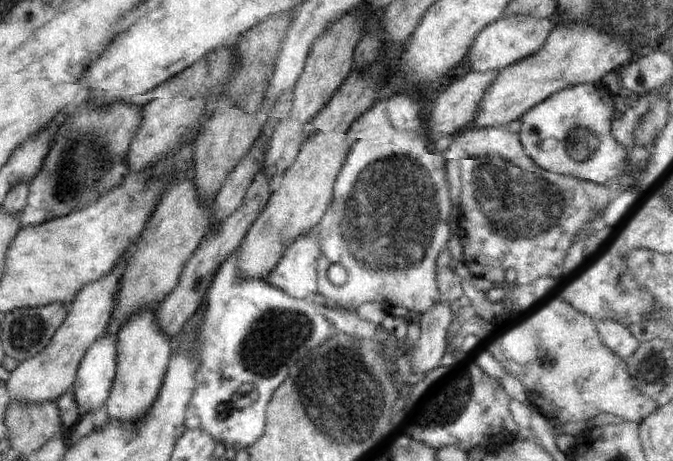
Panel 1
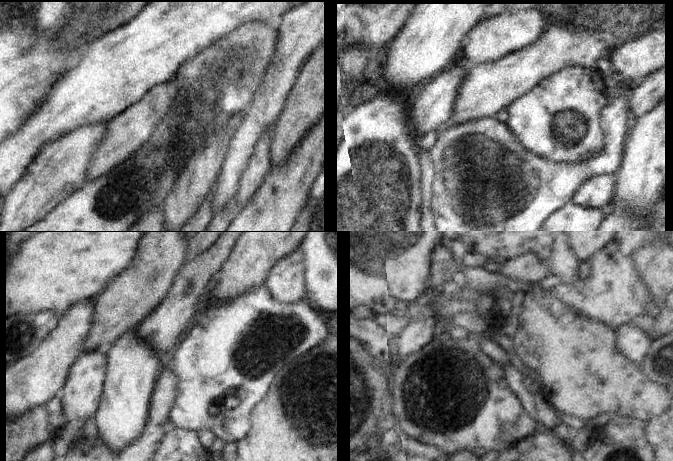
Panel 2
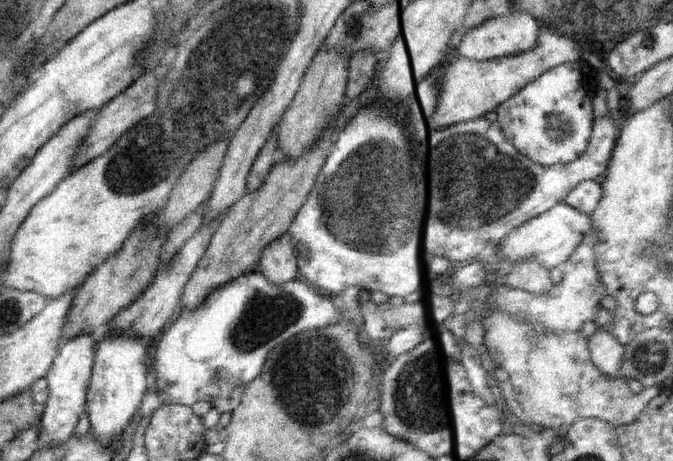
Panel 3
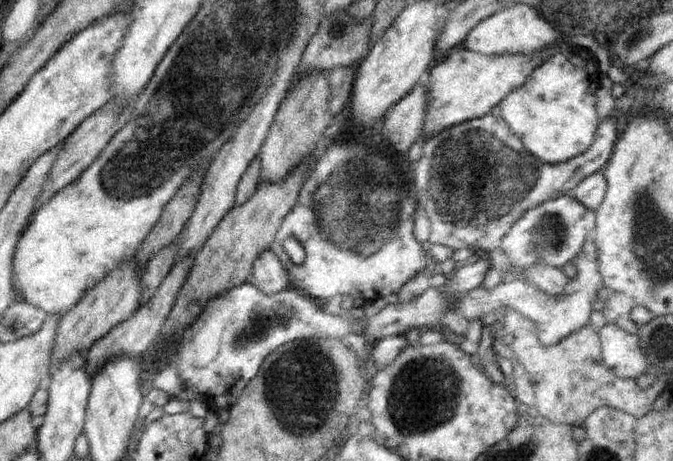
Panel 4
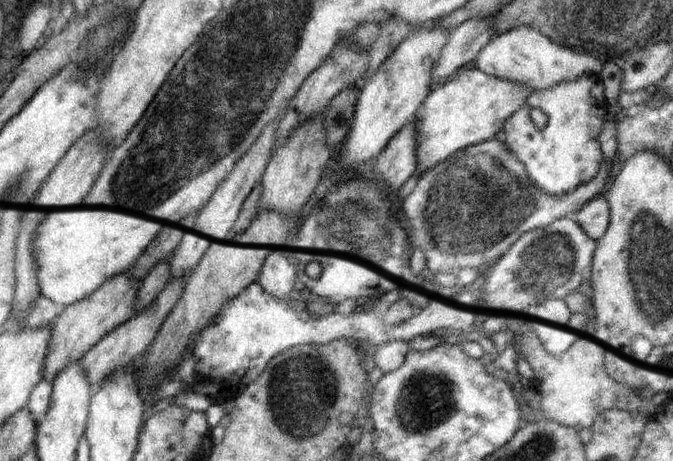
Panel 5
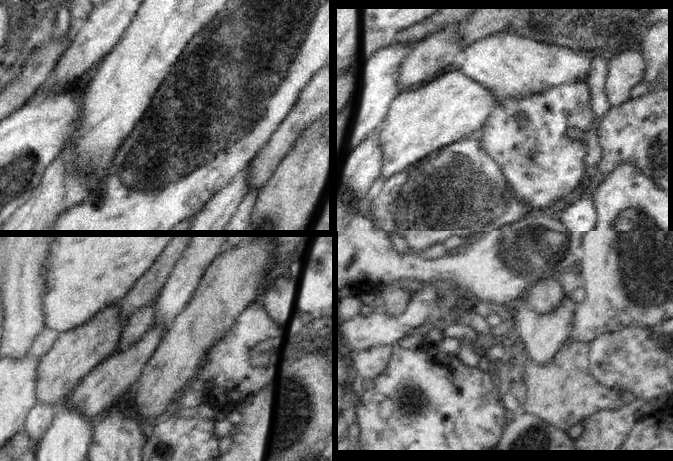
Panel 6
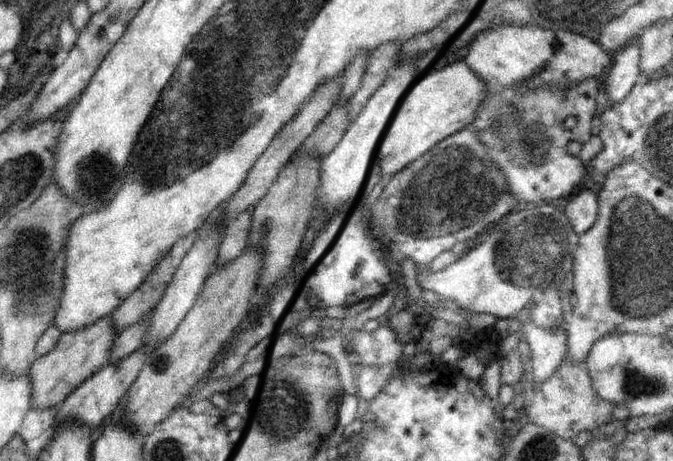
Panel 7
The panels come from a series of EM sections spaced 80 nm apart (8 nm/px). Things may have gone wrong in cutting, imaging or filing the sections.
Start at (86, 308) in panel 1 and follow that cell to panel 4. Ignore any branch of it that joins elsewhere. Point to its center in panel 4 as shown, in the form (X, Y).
(13, 371)

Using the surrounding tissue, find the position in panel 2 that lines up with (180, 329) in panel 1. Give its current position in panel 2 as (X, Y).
(171, 331)

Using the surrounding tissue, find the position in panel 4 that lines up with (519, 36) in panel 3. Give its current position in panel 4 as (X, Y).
(523, 29)

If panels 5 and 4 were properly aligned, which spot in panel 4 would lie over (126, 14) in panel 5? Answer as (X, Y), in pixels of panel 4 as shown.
(115, 4)

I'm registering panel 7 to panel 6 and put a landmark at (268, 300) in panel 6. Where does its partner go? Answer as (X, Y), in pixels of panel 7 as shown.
(273, 298)

